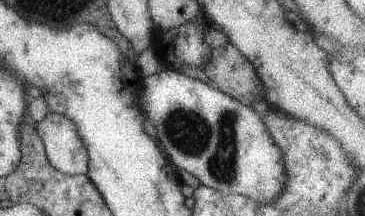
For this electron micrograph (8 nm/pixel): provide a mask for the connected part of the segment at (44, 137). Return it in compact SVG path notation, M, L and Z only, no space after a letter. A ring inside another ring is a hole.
M48 111L33 124L51 167L70 176L86 175L88 155L70 119Z

